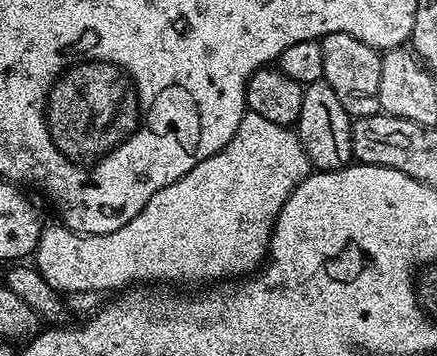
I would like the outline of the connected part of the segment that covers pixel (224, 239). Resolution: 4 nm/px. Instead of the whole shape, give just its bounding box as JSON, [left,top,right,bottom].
[35,110,310,293]

